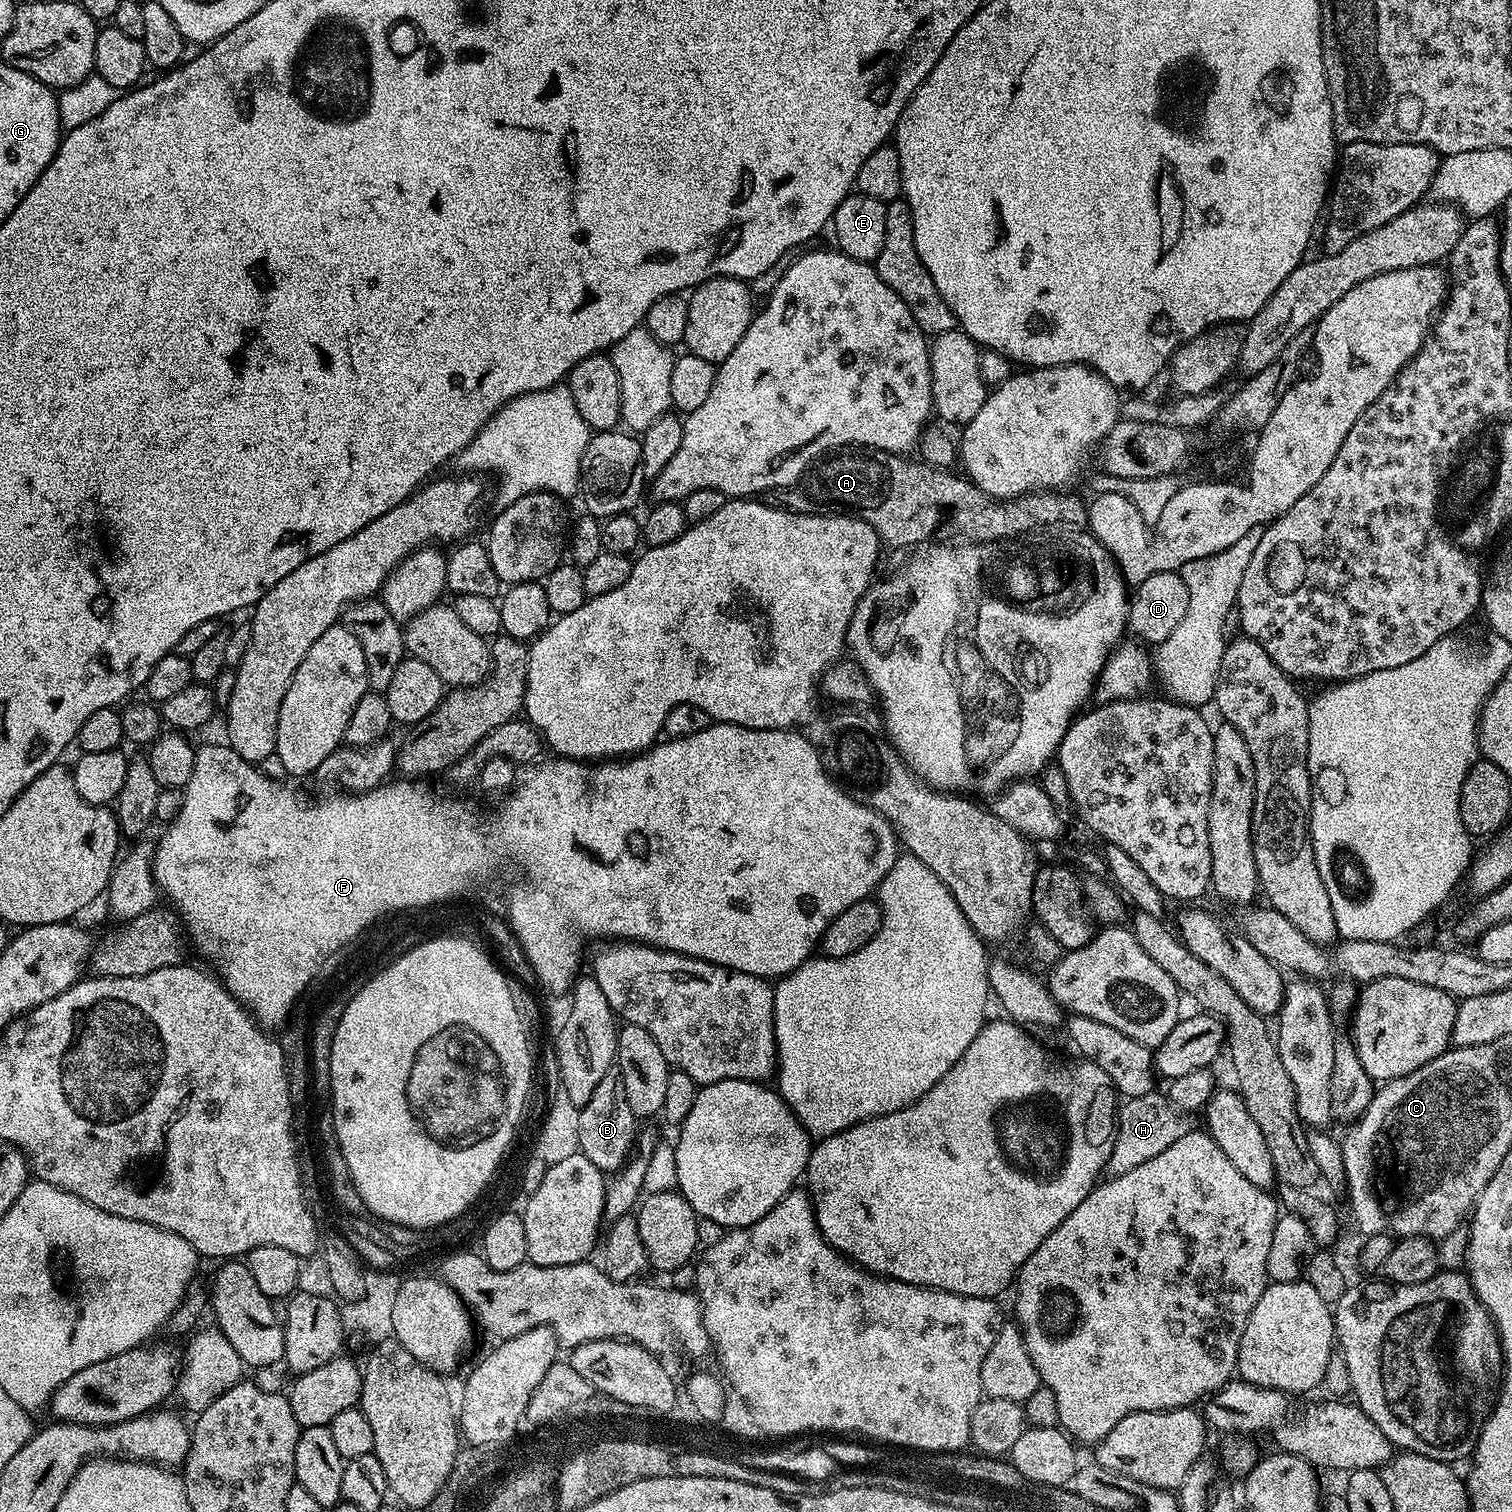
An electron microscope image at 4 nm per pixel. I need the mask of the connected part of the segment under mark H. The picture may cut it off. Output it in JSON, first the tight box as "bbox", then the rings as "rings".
{"bbox":[1107,1090,1194,1176],"rings":[[[1158,1090],[1150,1091],[1142,1096],[1127,1099],[1117,1111],[1115,1138],[1112,1140],[1111,1154],[1108,1158],[1107,1171],[1112,1176],[1121,1176],[1135,1166],[1150,1161],[1157,1154],[1162,1154],[1167,1147],[1194,1130],[1193,1117],[1173,1107],[1167,1095]]]}

